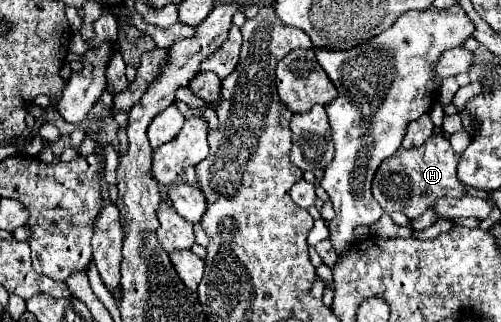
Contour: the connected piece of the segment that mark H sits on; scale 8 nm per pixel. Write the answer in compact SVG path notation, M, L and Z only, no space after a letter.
M433 134L423 146L411 150L399 148L395 156L389 156L379 166L373 180L373 198L381 204L385 214L403 212L409 218L417 218L427 208L431 208L435 200L439 200L441 196L449 196L449 198L465 196L463 186L457 178L459 160L461 160L459 154L451 148L449 140L441 134Z

